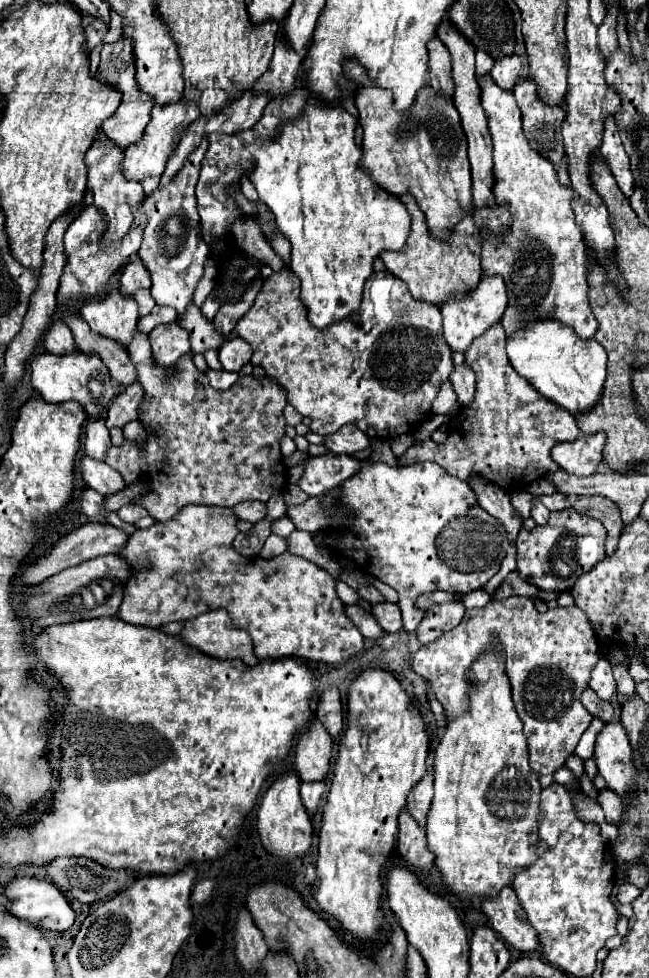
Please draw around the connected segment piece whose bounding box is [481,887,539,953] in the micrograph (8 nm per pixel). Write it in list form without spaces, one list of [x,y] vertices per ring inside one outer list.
[[[505,887],[497,899],[485,899],[481,909],[507,945],[523,953],[539,949],[539,939],[527,923],[523,907],[519,907],[519,899],[515,899],[515,891],[511,891],[511,887]]]

